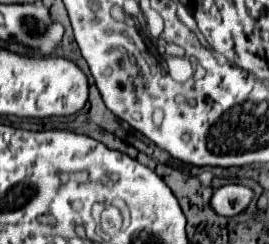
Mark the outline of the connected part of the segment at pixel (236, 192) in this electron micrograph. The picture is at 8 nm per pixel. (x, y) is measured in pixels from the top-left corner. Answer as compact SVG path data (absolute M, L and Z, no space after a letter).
M227 184L215 190L211 198L211 208L219 216L235 216L247 208L251 202L251 190L241 184Z

